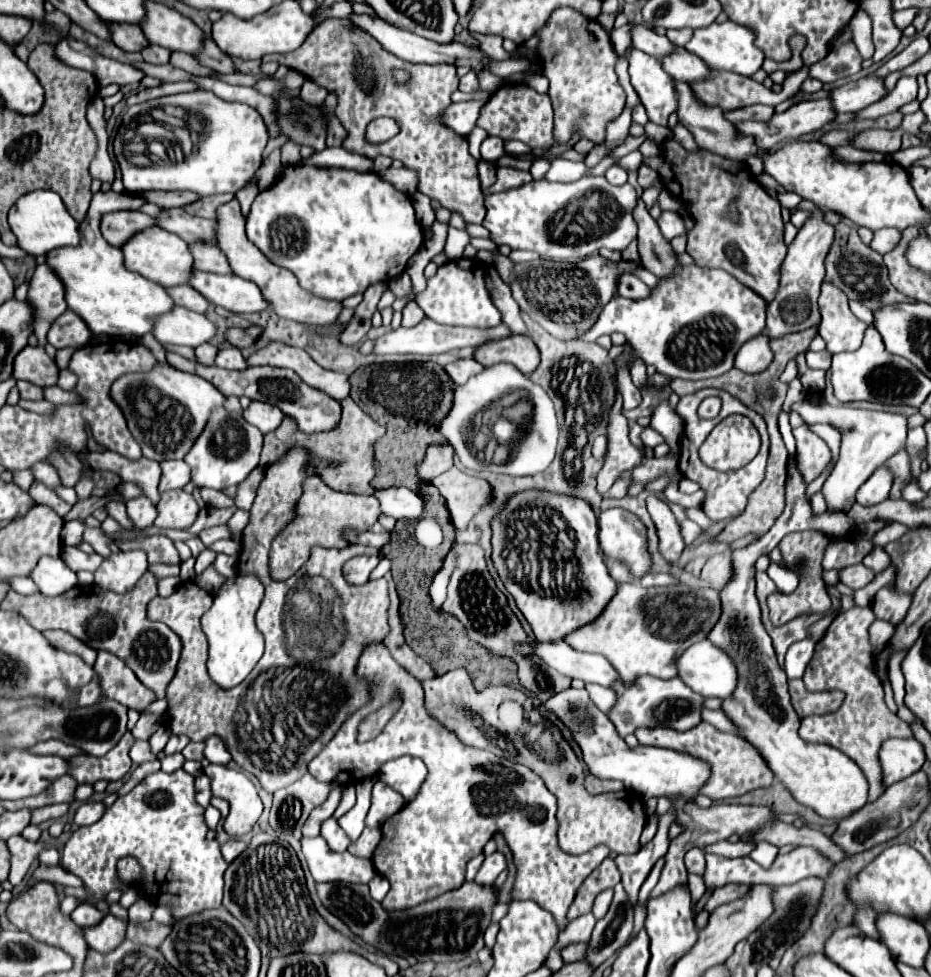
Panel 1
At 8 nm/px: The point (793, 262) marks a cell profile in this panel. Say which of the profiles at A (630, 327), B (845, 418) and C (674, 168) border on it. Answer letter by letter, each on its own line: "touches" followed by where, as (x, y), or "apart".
A: touches (765, 317)
B: apart
C: touches (780, 276)

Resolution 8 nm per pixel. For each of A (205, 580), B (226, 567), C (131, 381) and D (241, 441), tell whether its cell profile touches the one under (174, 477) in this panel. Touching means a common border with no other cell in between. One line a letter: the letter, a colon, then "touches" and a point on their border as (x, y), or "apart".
A: apart
B: apart
C: touches (171, 459)
D: touches (189, 467)

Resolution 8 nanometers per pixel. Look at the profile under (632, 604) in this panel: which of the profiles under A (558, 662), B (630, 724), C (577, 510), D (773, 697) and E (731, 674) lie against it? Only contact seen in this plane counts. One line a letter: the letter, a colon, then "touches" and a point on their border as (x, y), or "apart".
A: touches (595, 653)
B: touches (645, 675)
C: touches (597, 618)
D: touches (720, 615)
E: touches (685, 652)

